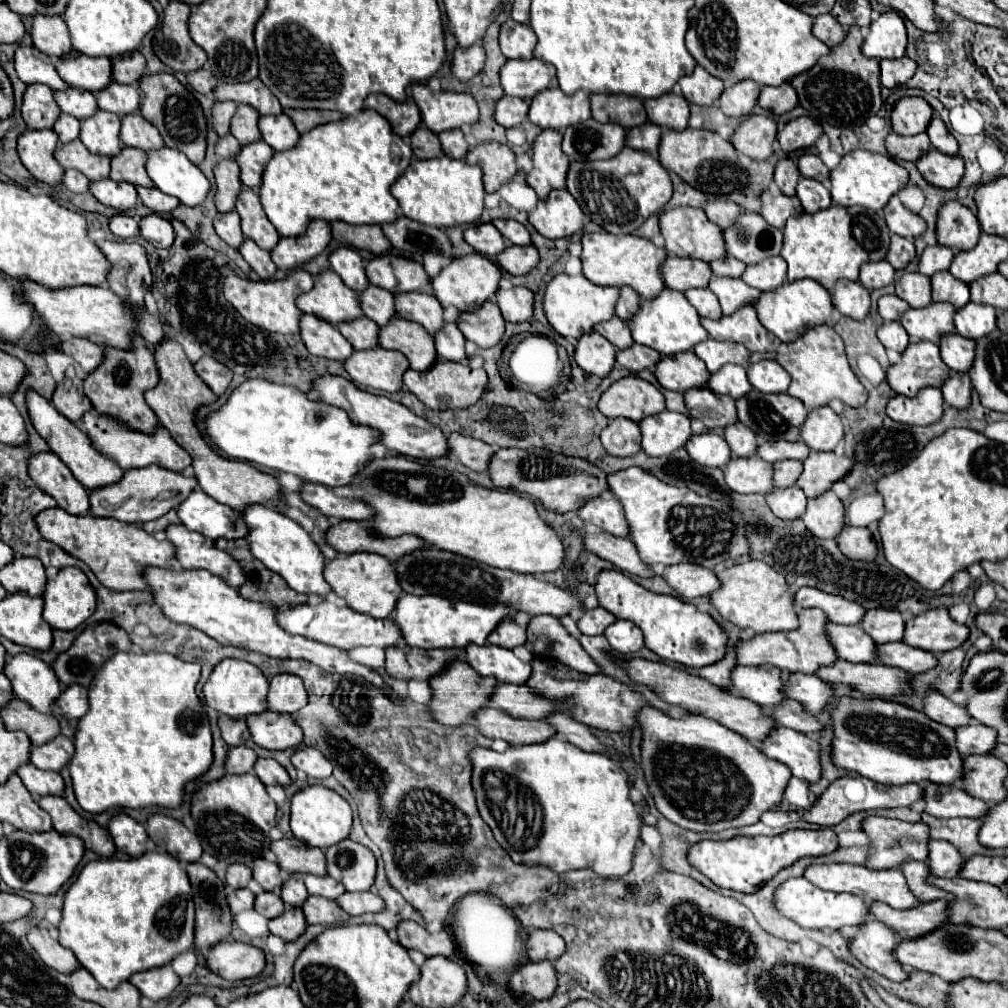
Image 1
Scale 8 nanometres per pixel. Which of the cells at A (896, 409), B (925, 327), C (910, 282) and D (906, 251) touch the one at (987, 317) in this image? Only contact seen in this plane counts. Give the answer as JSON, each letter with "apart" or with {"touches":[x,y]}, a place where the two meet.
{"A":"apart","B":{"touches":[953,321]},"C":"apart","D":"apart"}

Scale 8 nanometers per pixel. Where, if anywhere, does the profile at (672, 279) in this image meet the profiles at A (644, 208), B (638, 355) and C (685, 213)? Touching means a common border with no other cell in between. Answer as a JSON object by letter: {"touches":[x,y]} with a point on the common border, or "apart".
{"A":"apart","B":"apart","C":{"touches":[689,256]}}

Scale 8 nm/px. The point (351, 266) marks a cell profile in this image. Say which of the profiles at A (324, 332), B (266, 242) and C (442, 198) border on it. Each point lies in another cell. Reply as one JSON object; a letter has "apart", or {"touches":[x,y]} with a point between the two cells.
{"A":"apart","B":"apart","C":"apart"}

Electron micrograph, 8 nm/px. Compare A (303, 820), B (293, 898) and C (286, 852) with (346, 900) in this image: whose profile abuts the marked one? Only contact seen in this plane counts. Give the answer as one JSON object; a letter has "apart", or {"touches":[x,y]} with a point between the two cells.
{"A":"apart","B":"apart","C":"apart"}

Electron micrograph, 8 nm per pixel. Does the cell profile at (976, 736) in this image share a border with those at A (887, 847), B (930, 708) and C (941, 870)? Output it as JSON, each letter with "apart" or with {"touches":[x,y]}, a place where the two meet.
{"A":"apart","B":{"touches":[963,725]},"C":"apart"}

